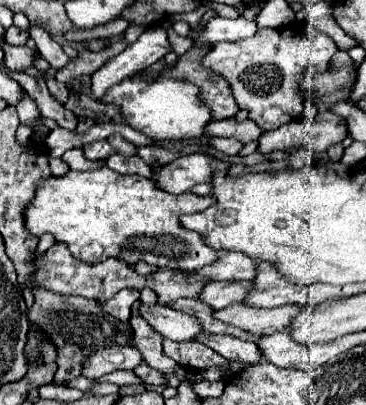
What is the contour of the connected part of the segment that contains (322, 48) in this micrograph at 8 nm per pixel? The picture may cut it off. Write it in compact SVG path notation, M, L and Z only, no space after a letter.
M294 22L278 30L264 28L252 38L240 42L216 44L204 56L204 68L212 68L212 72L220 72L220 76L228 78L238 106L248 110L250 120L254 120L260 128L268 130L270 126L262 120L262 112L270 106L278 106L284 110L282 122L294 122L302 118L304 98L300 80L304 80L312 66L324 68L336 50L338 48L330 36L314 32L308 22Z

